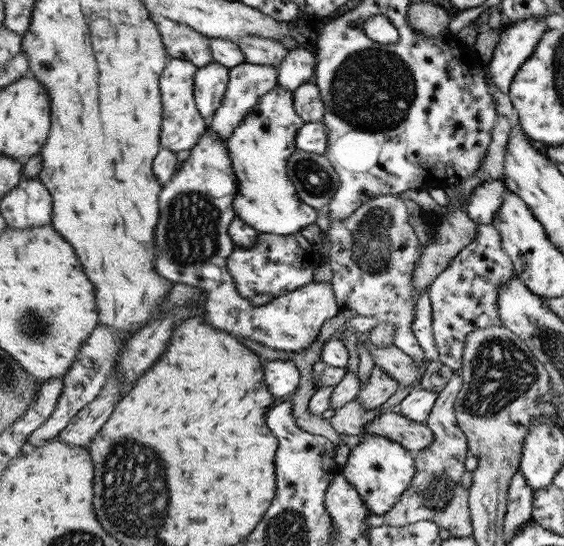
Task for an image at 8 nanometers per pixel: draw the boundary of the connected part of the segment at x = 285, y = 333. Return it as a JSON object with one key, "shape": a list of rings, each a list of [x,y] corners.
{"shape":[[[208,124],[196,147],[191,149],[189,158],[179,165],[171,183],[164,184],[164,190],[161,192],[161,221],[157,227],[157,248],[161,252],[161,257],[157,257],[157,272],[175,284],[187,284],[201,289],[206,322],[217,329],[225,330],[235,337],[249,337],[251,341],[271,349],[301,351],[316,340],[325,321],[333,319],[341,311],[340,305],[336,302],[330,282],[312,282],[304,285],[304,288],[273,298],[262,309],[253,307],[249,299],[241,297],[228,269],[228,259],[236,247],[231,235],[228,234],[228,229],[232,221],[239,217],[235,210],[235,197],[238,191],[239,182],[232,168],[232,158],[226,141],[221,141],[216,133],[212,133]]]}

